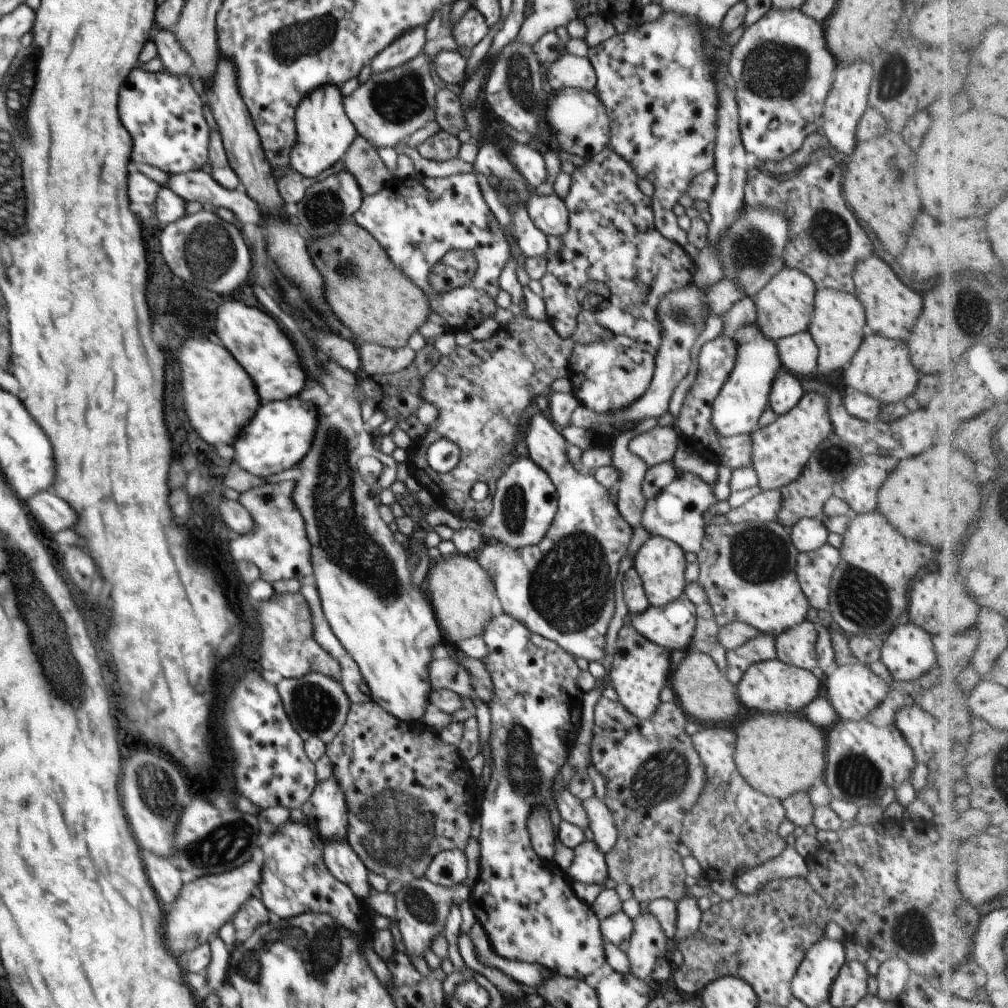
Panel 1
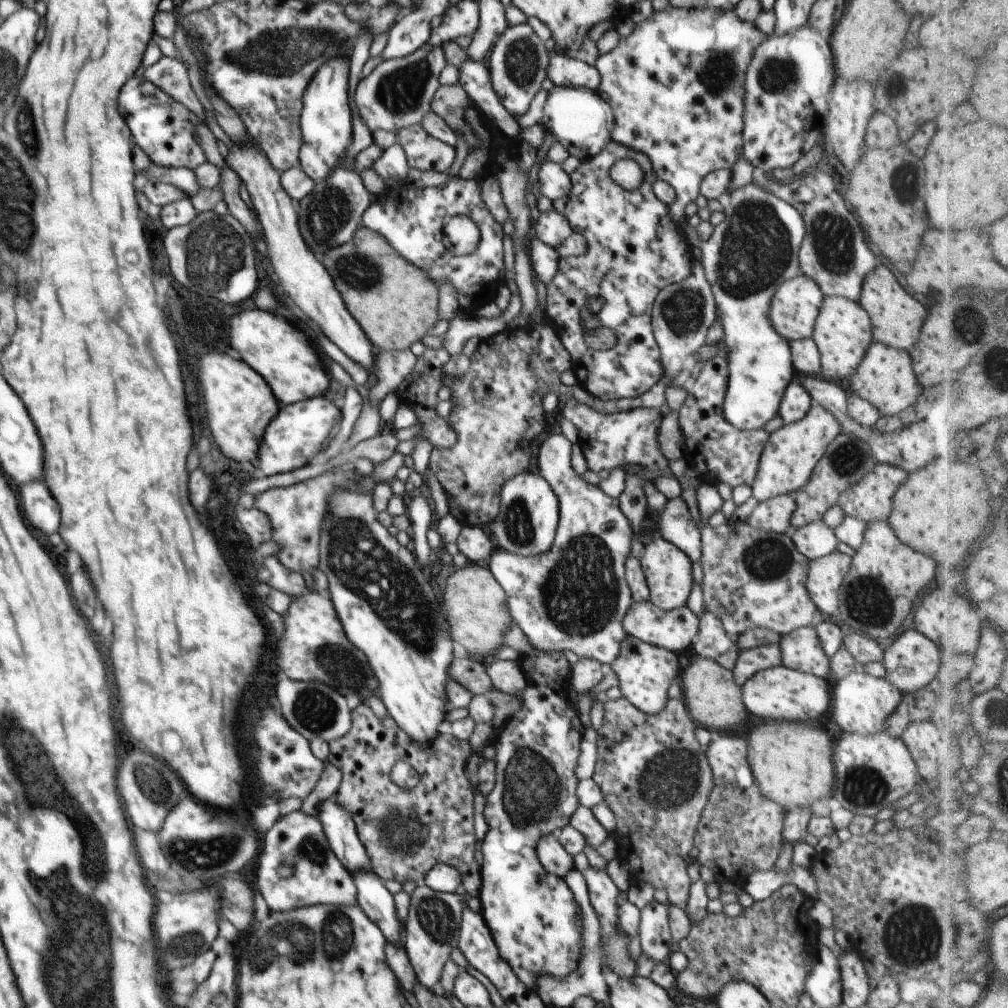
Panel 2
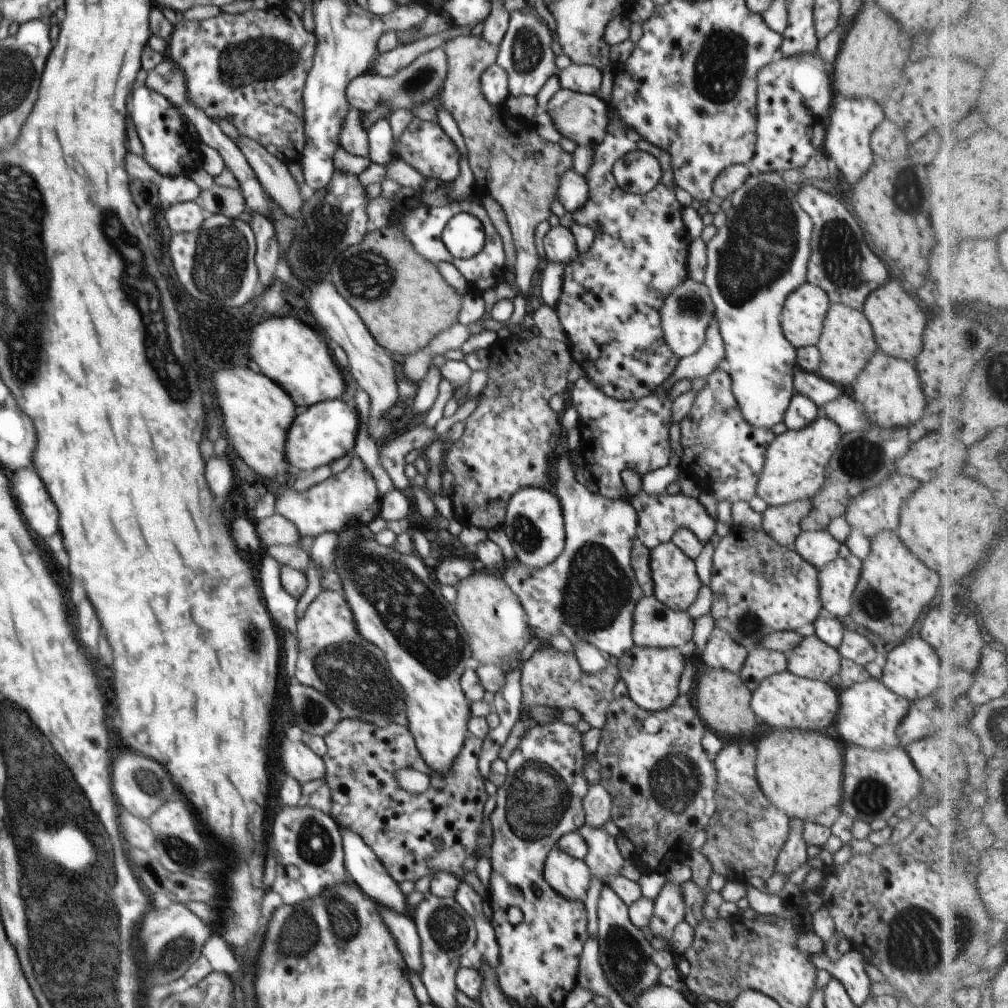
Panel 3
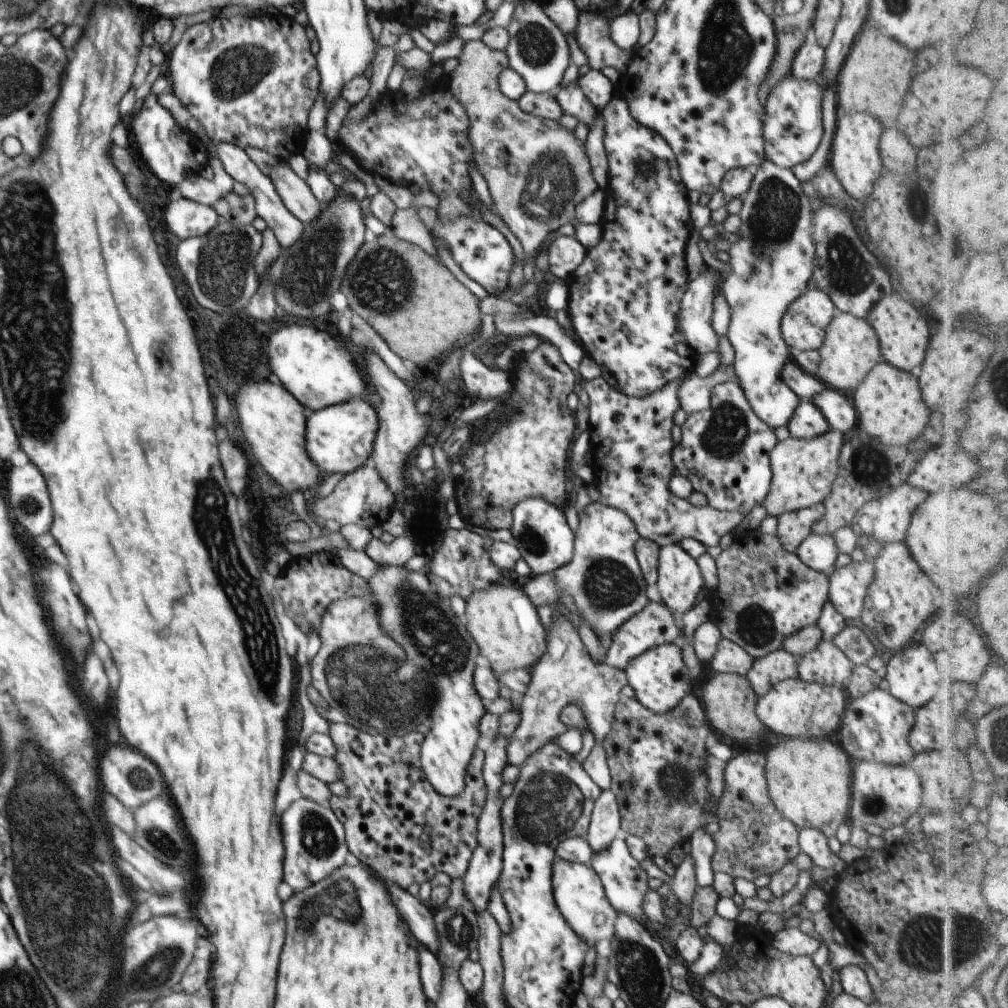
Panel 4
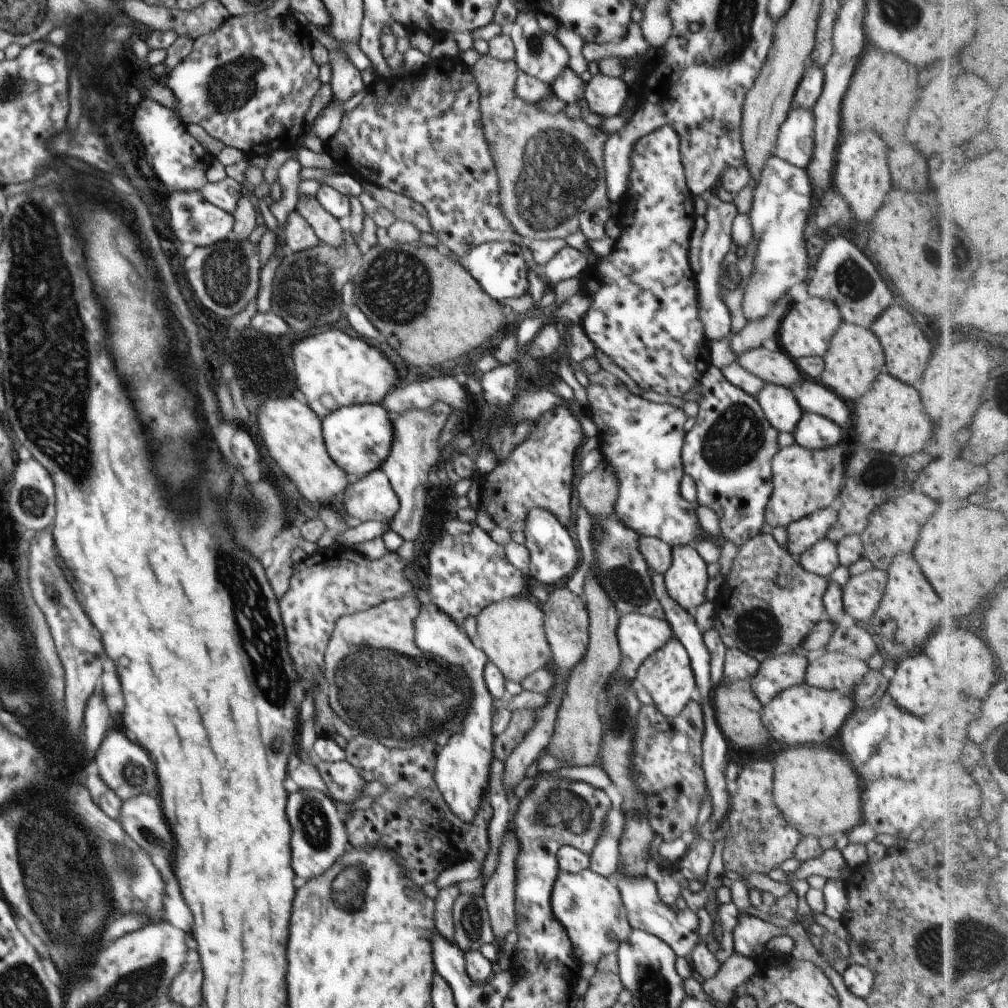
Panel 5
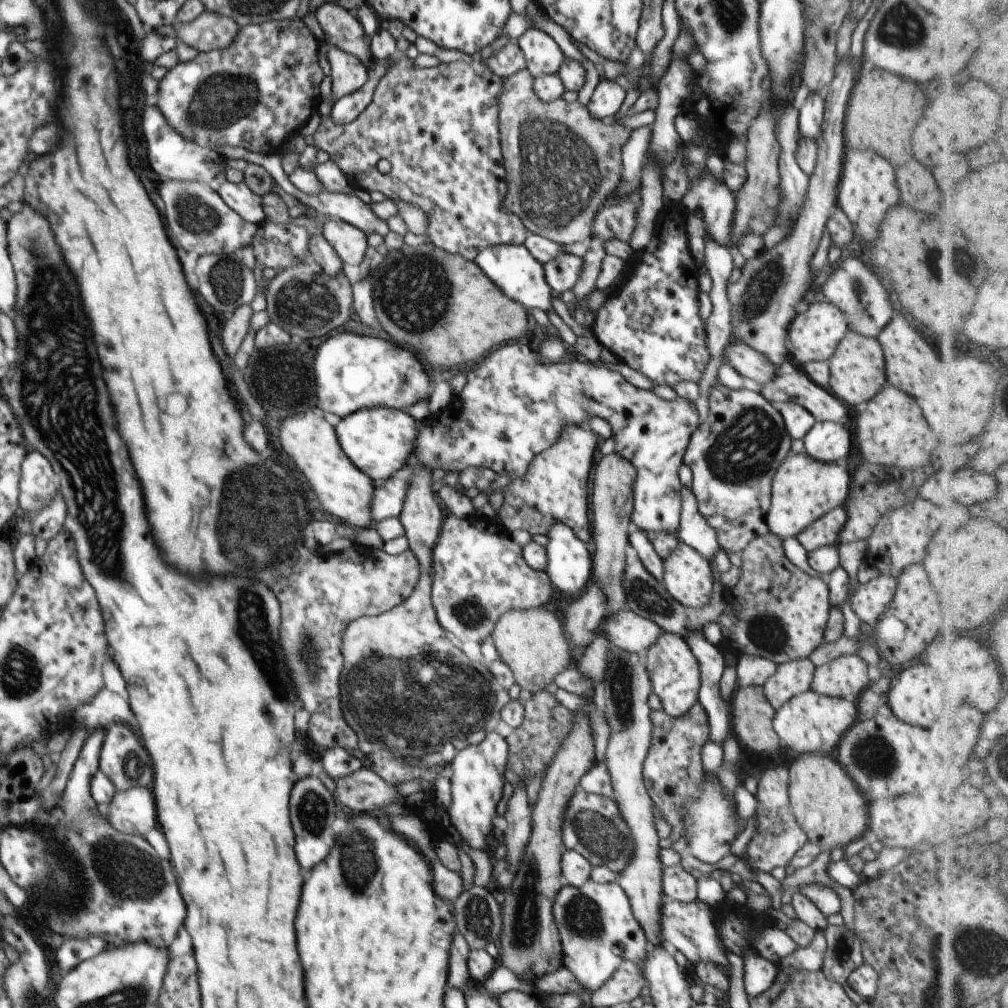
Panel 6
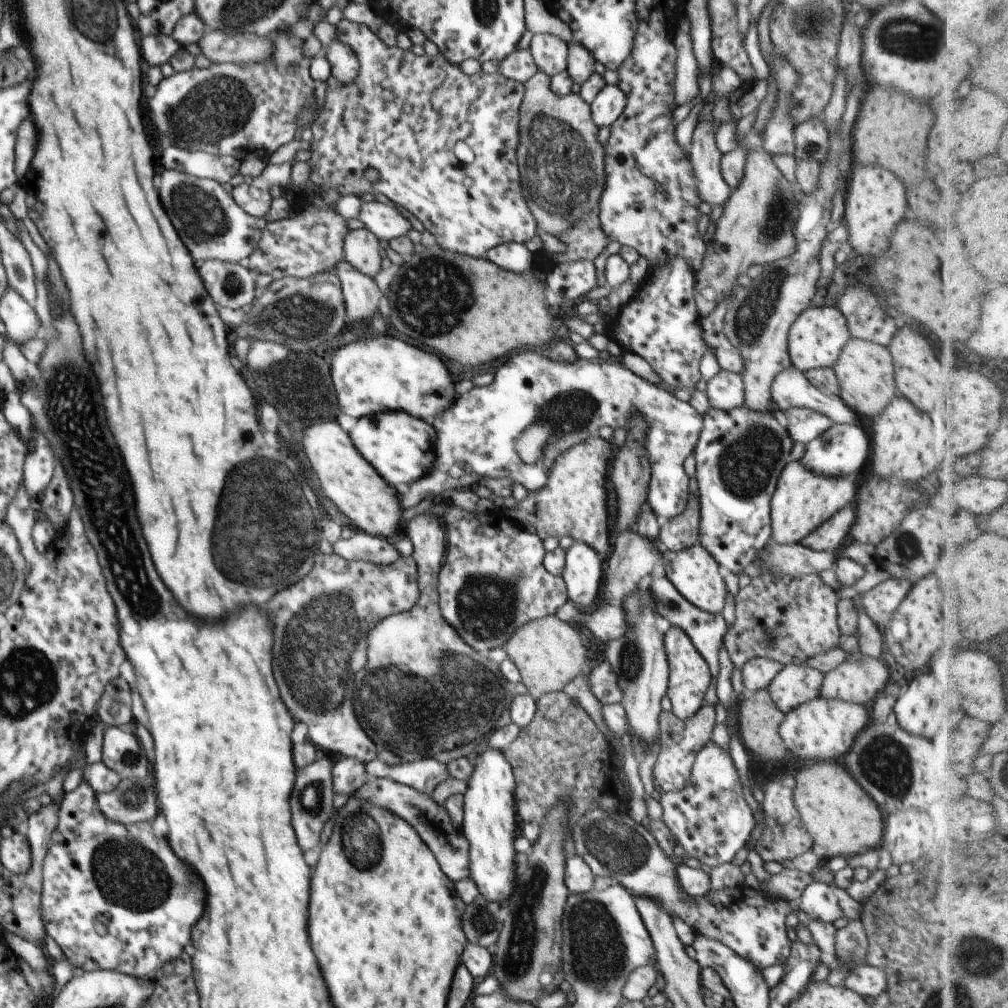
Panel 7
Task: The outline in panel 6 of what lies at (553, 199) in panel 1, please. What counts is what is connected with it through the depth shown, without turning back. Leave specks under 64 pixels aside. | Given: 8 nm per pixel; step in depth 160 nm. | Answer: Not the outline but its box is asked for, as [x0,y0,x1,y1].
[543,253,583,296]

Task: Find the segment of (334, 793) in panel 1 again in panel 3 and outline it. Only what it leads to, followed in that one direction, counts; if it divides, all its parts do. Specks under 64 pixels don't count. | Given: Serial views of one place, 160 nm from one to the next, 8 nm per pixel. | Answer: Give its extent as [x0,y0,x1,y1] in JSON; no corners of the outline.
[340,826,415,920]

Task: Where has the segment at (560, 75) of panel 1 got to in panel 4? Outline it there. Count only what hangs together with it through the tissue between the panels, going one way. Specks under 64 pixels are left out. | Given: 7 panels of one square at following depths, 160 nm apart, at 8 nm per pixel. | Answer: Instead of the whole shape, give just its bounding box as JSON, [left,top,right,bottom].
[576,69,617,111]

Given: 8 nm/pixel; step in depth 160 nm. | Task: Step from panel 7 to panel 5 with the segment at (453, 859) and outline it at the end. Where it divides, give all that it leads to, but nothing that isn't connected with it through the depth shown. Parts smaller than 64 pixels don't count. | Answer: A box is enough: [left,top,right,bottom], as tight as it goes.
[317,760,367,805]

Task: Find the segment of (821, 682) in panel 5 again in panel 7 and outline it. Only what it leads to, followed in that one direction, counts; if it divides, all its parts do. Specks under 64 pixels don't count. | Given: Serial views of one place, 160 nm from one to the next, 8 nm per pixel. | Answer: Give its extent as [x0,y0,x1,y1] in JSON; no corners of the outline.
[821,659,889,707]

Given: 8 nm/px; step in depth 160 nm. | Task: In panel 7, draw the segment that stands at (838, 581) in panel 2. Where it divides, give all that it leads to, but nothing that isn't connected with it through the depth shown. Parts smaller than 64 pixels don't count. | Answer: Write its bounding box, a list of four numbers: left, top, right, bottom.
[862,577,912,629]

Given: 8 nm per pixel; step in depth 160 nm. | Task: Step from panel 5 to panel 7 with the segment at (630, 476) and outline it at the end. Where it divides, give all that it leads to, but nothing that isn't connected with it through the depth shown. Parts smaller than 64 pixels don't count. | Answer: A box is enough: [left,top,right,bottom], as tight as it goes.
[398,348,704,525]

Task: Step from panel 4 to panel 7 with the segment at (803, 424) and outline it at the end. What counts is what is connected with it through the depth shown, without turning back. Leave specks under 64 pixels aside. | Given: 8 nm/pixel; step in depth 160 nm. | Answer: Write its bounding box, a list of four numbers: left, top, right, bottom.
[802,424,870,476]

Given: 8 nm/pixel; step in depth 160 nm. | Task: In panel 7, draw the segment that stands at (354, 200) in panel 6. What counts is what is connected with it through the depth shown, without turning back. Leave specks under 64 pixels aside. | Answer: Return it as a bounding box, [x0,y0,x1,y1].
[358,201,412,241]

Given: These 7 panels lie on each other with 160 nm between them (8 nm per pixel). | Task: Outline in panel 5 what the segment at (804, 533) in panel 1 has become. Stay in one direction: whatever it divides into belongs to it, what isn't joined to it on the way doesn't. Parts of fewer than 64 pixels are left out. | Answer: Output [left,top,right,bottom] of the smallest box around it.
[798,538,838,580]

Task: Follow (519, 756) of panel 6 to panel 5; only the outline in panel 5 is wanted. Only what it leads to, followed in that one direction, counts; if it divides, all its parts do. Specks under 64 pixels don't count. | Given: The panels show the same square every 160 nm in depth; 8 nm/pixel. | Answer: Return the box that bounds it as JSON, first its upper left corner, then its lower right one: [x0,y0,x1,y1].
[493,708,535,764]

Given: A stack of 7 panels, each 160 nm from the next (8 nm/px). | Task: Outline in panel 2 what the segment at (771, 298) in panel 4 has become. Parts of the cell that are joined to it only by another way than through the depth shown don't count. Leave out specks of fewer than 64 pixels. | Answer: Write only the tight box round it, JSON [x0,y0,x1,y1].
[682,183,806,432]

